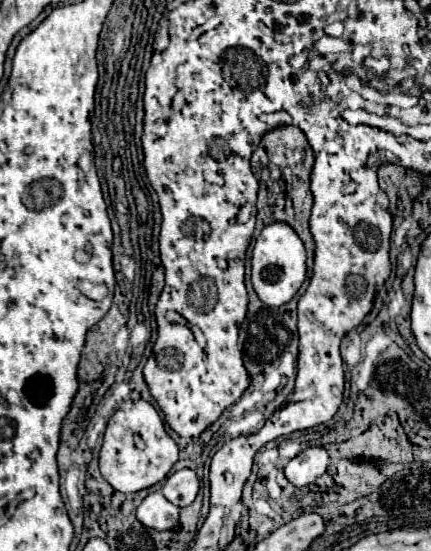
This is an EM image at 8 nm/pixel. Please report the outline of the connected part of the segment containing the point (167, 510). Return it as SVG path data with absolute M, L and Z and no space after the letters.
M151 492L137 508L137 520L155 530L169 530L179 520L179 508L171 504L161 492Z

